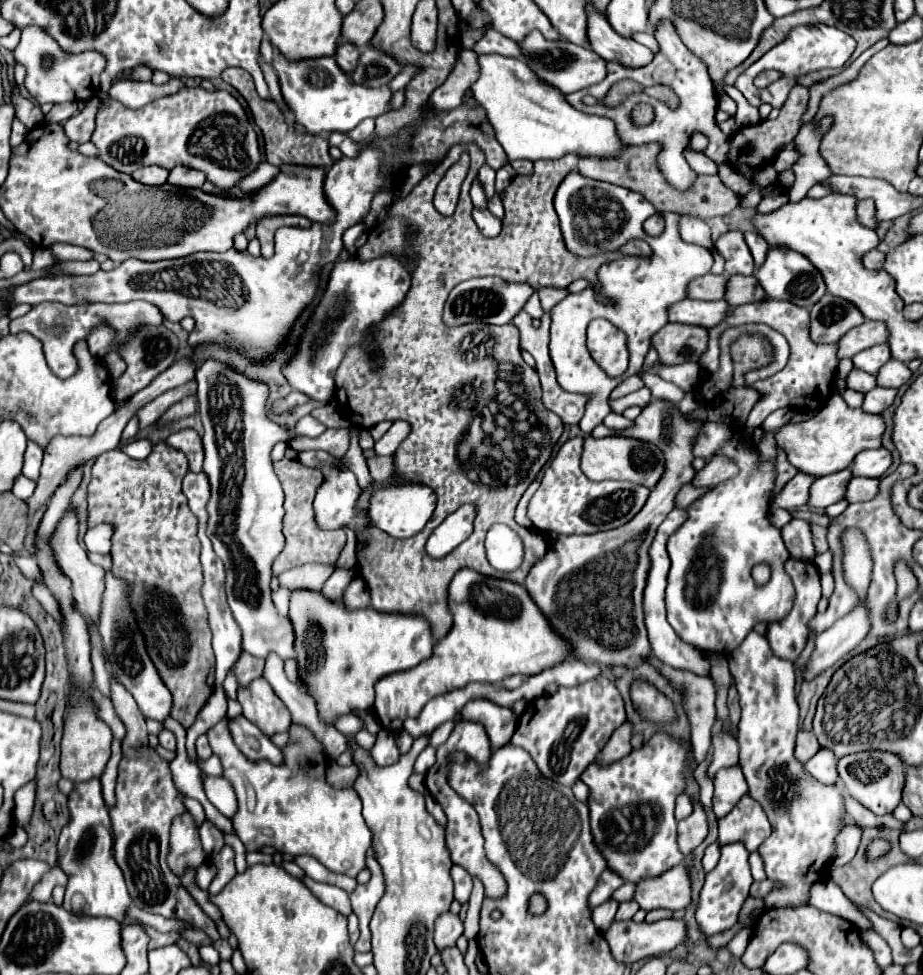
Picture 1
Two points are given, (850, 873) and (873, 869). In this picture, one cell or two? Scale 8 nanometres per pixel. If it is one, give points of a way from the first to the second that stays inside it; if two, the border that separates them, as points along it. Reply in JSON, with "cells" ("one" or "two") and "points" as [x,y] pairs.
{"cells":"one","points":[[862,874]]}

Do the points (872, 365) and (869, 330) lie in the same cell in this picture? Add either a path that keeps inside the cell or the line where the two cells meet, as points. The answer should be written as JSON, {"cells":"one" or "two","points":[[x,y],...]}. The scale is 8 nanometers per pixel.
{"cells":"two","points":[[852,358],[854,357],[854,355],[860,353],[860,351],[864,351],[864,349],[871,349],[876,345],[888,344]]}

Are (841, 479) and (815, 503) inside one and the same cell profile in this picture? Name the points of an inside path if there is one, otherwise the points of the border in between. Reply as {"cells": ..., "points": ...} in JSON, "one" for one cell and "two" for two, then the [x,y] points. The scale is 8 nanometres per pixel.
{"cells":"one","points":[[828,493]]}

